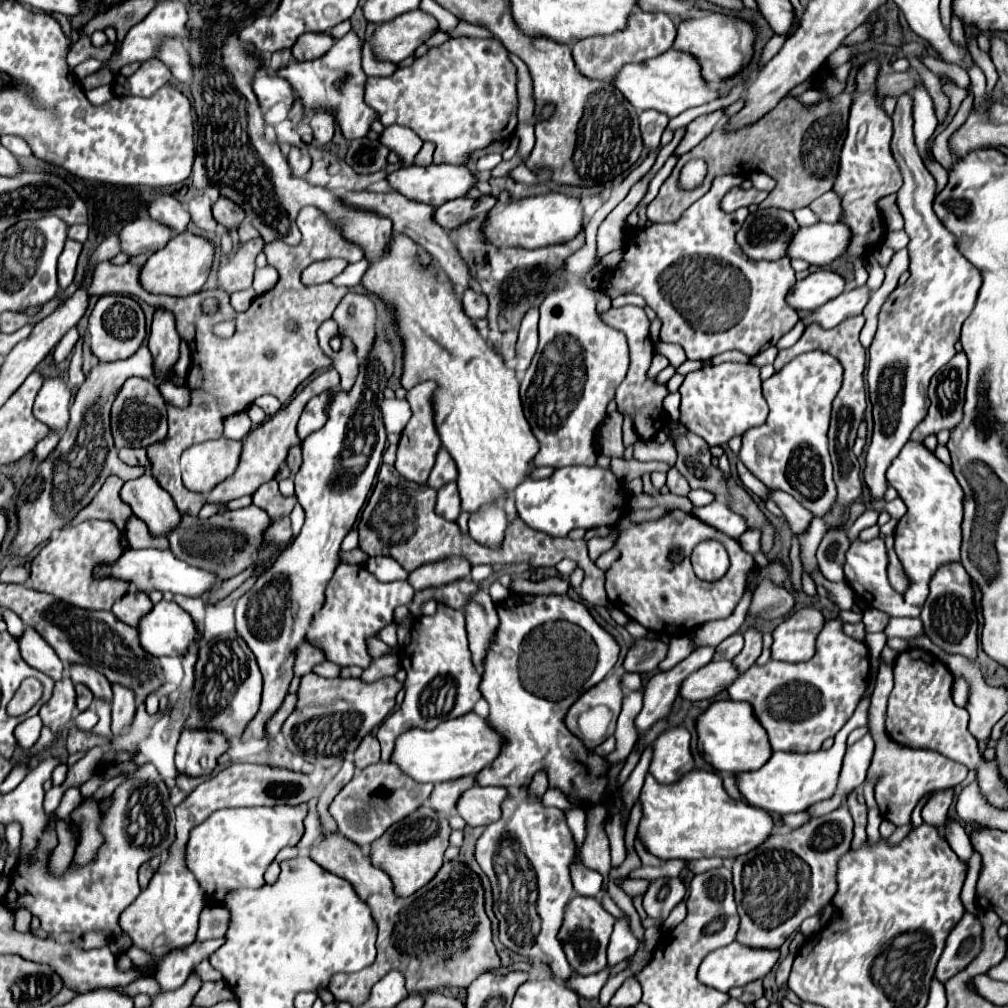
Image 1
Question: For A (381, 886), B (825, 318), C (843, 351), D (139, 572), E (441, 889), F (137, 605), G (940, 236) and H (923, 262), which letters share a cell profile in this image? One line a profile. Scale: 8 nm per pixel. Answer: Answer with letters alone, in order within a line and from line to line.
A E
B
C
D
F
G H

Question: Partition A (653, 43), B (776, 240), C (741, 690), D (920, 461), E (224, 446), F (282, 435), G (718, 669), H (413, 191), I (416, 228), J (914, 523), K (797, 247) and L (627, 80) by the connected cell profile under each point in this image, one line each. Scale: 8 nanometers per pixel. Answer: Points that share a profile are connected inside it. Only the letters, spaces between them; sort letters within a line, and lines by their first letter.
A
B
C
D J
E
F
G
H
I
K
L

